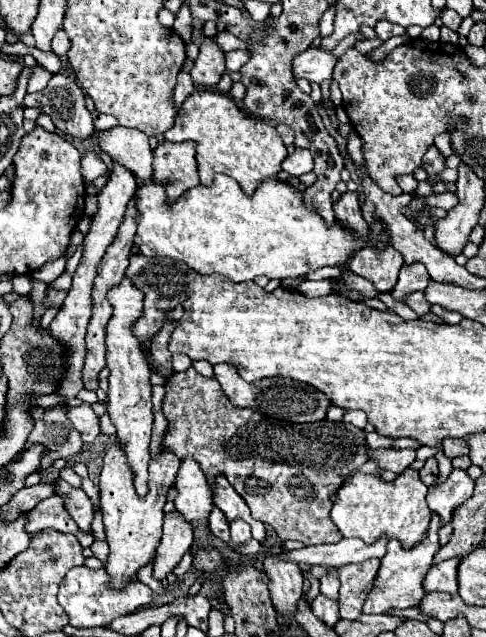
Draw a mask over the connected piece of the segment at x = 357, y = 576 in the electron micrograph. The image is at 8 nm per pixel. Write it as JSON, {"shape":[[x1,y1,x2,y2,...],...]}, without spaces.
{"shape":[[369,559,365,563,353,563,339,569,333,569,333,573,341,579,339,589,339,617,355,621,361,617,361,607,373,589,373,581,377,577,381,561]]}

